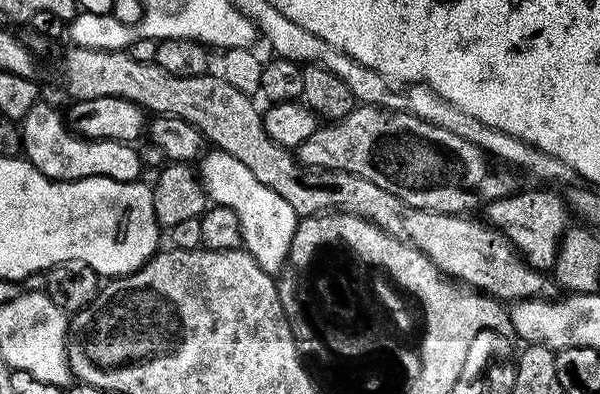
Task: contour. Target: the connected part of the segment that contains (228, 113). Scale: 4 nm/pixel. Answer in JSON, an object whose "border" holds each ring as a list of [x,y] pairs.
{"border":[[[77,46],[68,48],[62,56],[62,84],[66,87],[71,101],[119,96],[136,102],[147,113],[156,116],[175,116],[184,118],[184,122],[192,122],[192,126],[196,126],[196,130],[200,130],[209,143],[210,140],[214,143],[211,145],[217,151],[232,154],[236,162],[241,162],[243,166],[248,166],[248,170],[252,170],[252,178],[256,178],[256,182],[264,182],[264,186],[276,190],[276,194],[280,194],[280,198],[284,198],[284,202],[292,206],[292,210],[299,218],[316,216],[331,210],[347,212],[356,218],[364,218],[380,226],[380,230],[392,234],[392,238],[396,238],[402,244],[411,244],[416,250],[420,250],[420,254],[428,257],[447,277],[471,289],[484,292],[487,296],[493,296],[496,300],[517,302],[550,298],[555,295],[556,285],[553,279],[547,273],[537,272],[531,264],[527,264],[522,255],[511,246],[506,236],[481,219],[470,220],[474,218],[466,214],[433,212],[416,206],[408,206],[408,202],[396,198],[396,194],[388,194],[388,190],[380,190],[376,182],[368,182],[368,178],[360,178],[356,174],[323,168],[303,168],[291,149],[281,148],[276,142],[272,142],[272,138],[268,138],[268,130],[264,130],[262,112],[253,104],[255,101],[245,96],[240,90],[236,90],[236,86],[228,86],[228,82],[223,80],[221,75],[207,74],[196,78],[176,78],[176,74],[168,74],[160,70],[160,66],[153,60],[136,62],[136,58],[132,58],[126,50],[109,52]]]}

